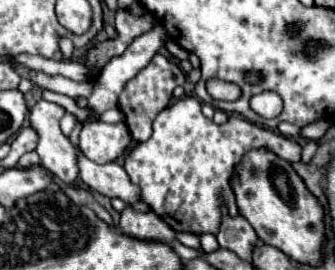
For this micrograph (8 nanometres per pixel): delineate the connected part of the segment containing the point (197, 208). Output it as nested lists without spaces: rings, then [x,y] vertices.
[[[182,97],[154,119],[154,133],[148,141],[138,143],[124,161],[124,169],[134,185],[140,187],[140,197],[150,209],[160,215],[174,231],[216,233],[220,227],[220,207],[226,203],[230,215],[238,215],[230,175],[240,157],[252,147],[268,147],[278,157],[294,163],[300,161],[302,147],[270,129],[230,115],[226,123],[216,125],[200,111],[196,97]]]

